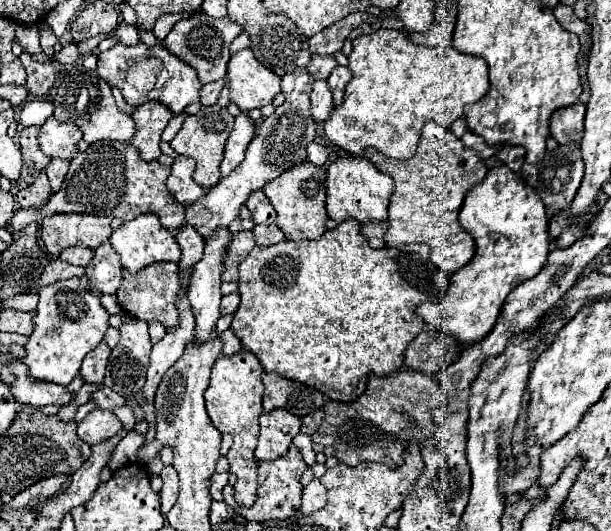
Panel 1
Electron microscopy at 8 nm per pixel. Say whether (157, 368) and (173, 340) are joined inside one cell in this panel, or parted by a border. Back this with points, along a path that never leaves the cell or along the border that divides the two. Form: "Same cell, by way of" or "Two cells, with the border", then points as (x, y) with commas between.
Same cell, by way of (161, 352)

